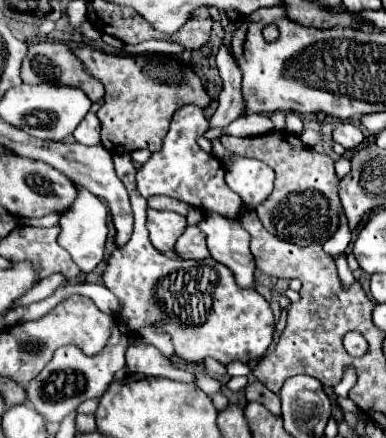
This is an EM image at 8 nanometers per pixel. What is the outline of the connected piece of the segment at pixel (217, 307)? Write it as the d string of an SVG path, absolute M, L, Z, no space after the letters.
M114 155L114 167L116 167L118 177L122 179L122 183L128 189L132 211L134 211L132 239L122 249L112 251L110 259L104 263L104 271L100 277L102 285L106 289L110 289L120 301L120 307L116 313L118 323L126 325L126 329L134 337L138 337L138 329L142 329L142 327L162 329L164 333L170 335L176 355L188 363L200 363L206 357L212 357L212 359L220 361L222 365L228 365L232 361L242 361L242 363L258 361L270 347L272 335L274 335L274 325L276 325L276 319L270 311L268 301L254 289L240 289L234 283L234 275L228 271L228 267L224 267L222 263L218 263L214 259L184 261L184 259L166 257L160 251L156 251L152 247L152 243L148 239L148 231L146 231L148 205L146 205L146 199L136 189L136 171L138 169L134 167L134 161L130 159L130 155Z

